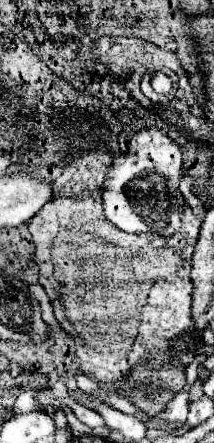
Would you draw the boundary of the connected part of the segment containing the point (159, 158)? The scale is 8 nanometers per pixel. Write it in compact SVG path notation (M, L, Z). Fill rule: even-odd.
M140 129L128 139L128 149L118 157L118 163L110 163L106 171L106 181L102 185L102 207L104 215L110 223L126 233L152 231L156 235L174 235L180 227L180 211L182 211L182 193L178 189L178 181L182 175L182 153L176 141L164 135L158 129Z

